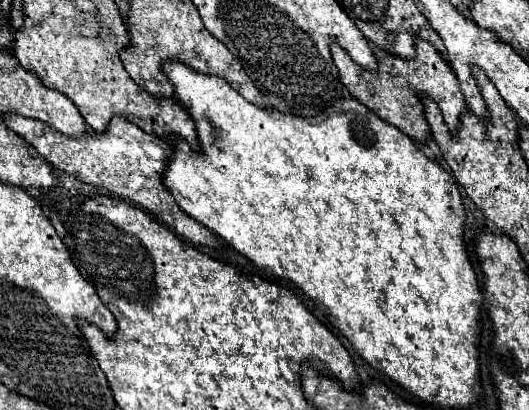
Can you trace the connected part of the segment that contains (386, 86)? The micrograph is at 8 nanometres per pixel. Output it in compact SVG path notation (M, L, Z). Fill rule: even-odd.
M421 39L417 41L417 55L411 61L393 55L379 57L379 69L373 73L355 65L351 57L335 43L331 43L331 55L339 69L339 79L347 87L351 97L355 97L365 107L369 107L379 119L395 125L401 133L405 133L413 141L427 143L431 139L431 129L429 123L425 121L425 105L421 101L423 95L435 99L447 127L453 129L453 133L457 133L459 119L465 113L467 103L465 97L461 95L461 89L457 87L457 77L453 75L451 67L441 59L441 55L427 41Z

